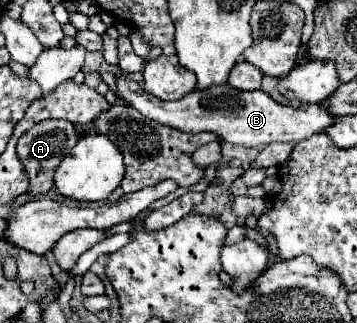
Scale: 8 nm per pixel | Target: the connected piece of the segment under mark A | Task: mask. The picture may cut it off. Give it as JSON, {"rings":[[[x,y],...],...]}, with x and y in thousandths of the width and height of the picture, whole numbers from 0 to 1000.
{"rings":[[[123,372],[123,378],[106,378],[73,415],[56,421],[45,471],[50,471],[50,489],[56,489],[73,539],[78,539],[78,557],[84,557],[78,601],[112,607],[112,601],[129,601],[151,576],[146,545],[151,545],[157,514],[213,452],[218,433],[224,433],[224,421],[218,421],[213,396],[207,396],[207,384],[190,378],[190,372]]]}

